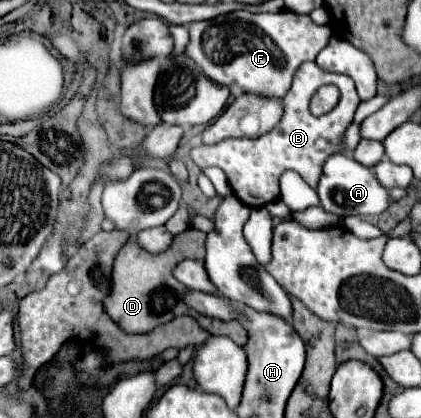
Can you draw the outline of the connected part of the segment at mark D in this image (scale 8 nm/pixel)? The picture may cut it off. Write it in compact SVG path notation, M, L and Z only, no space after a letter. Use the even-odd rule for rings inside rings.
M193 227L185 229L183 233L177 235L177 239L171 243L169 249L165 249L157 255L145 251L137 241L135 243L129 241L115 257L111 295L103 303L109 317L113 321L117 321L119 327L127 333L149 333L157 325L167 323L179 315L191 315L199 321L199 325L203 329L211 331L211 335L225 335L225 337L231 337L237 345L245 345L247 331L239 321L219 321L219 319L199 315L197 311L191 311L191 307L187 307L183 303L183 295L185 295L187 287L173 277L173 269L183 259L203 259L205 257L205 237L207 235L199 229L193 229Z

